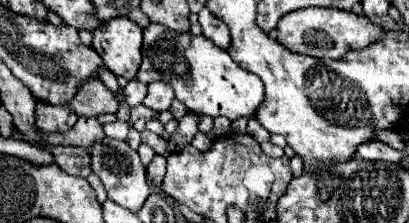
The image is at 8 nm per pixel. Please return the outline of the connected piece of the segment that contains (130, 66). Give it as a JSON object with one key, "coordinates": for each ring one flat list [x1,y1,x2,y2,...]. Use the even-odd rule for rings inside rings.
{"coordinates":[[114,17,92,31,92,47,102,57,104,65,124,79,136,79,140,67,140,47,142,47,142,27,138,27,128,17]]}

